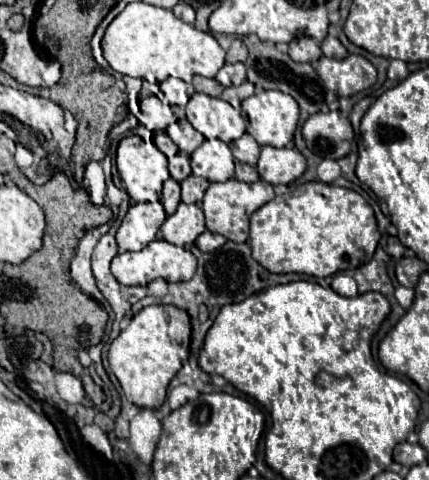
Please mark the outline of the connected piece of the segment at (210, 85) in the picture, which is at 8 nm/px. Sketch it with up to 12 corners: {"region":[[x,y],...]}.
{"region":[[194,76],[196,92],[220,96],[224,86],[214,78]]}

